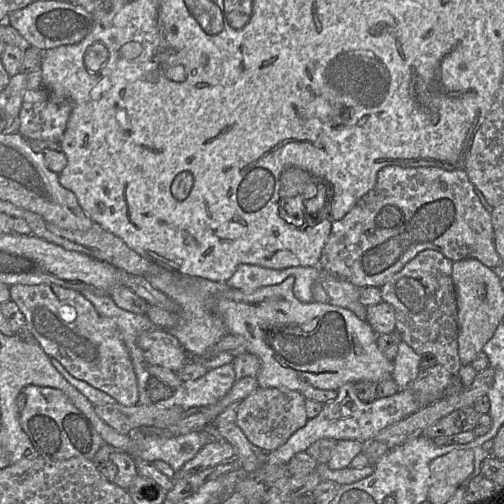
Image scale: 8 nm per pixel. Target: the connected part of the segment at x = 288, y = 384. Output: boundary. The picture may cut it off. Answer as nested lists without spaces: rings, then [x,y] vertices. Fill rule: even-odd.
[[[288,277],[281,284],[266,286],[254,291],[230,288],[216,295],[211,310],[222,318],[228,333],[243,336],[247,352],[260,360],[257,374],[258,387],[299,391],[307,387],[336,390],[346,383],[369,381],[377,384],[392,376],[393,362],[386,358],[377,344],[378,334],[366,320],[359,319],[348,309],[320,302],[303,303],[293,294],[294,278]]]

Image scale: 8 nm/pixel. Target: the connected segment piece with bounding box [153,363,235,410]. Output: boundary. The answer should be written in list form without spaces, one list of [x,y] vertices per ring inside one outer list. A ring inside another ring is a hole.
[[[228,363],[208,370],[200,378],[183,381],[169,398],[153,402],[153,405],[161,409],[181,406],[186,410],[214,404],[228,393],[234,380],[233,364]]]

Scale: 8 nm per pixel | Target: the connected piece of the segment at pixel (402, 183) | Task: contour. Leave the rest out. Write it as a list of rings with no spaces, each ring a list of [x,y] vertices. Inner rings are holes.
[[[392,165],[386,166],[378,172],[375,187],[365,194],[341,220],[333,221],[331,233],[322,250],[318,267],[359,288],[380,288],[400,272],[417,254],[428,249],[440,252],[452,262],[473,258],[494,270],[500,270],[502,268],[501,259],[494,244],[494,228],[491,223],[491,212],[487,211],[481,203],[480,198],[476,193],[476,188],[469,180],[464,169],[445,170],[439,167],[401,167]]]

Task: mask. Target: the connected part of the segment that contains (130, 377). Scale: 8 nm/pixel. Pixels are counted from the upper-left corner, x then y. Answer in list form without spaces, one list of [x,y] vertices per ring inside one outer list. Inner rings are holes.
[[[13,284],[9,286],[9,292],[10,299],[23,313],[33,340],[50,358],[59,361],[75,378],[107,393],[119,404],[134,406],[138,403],[139,394],[132,360],[113,319],[100,315],[80,292],[56,284]]]

